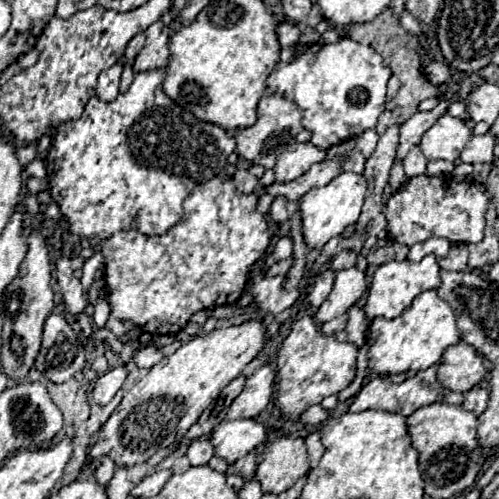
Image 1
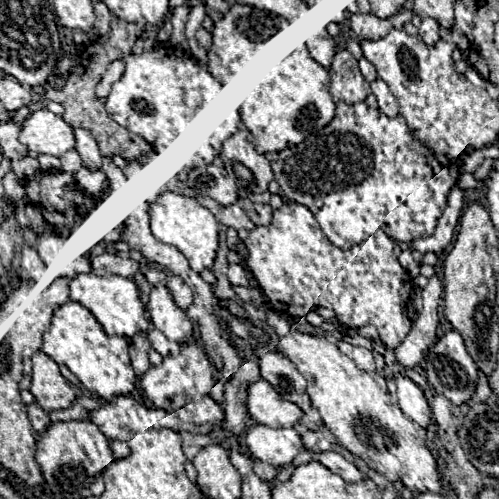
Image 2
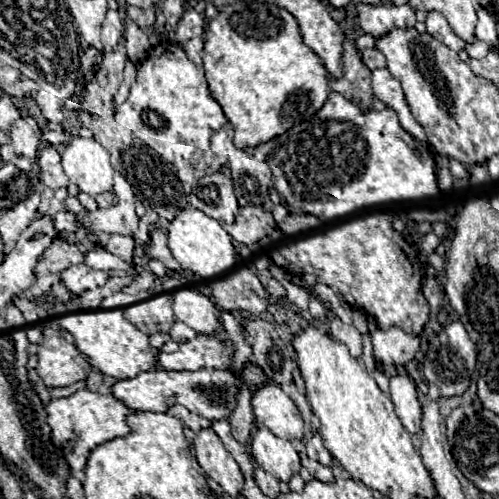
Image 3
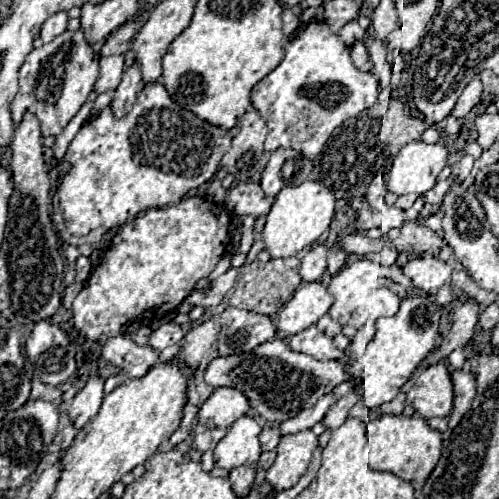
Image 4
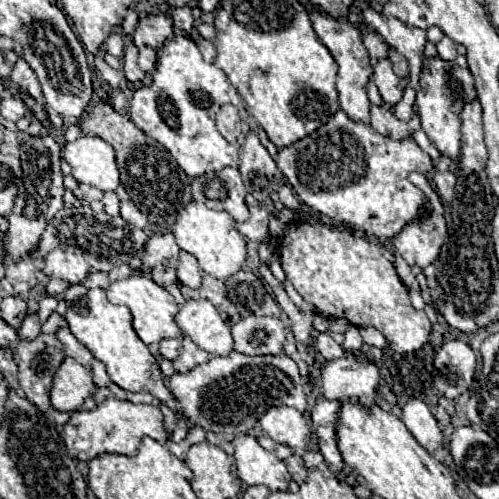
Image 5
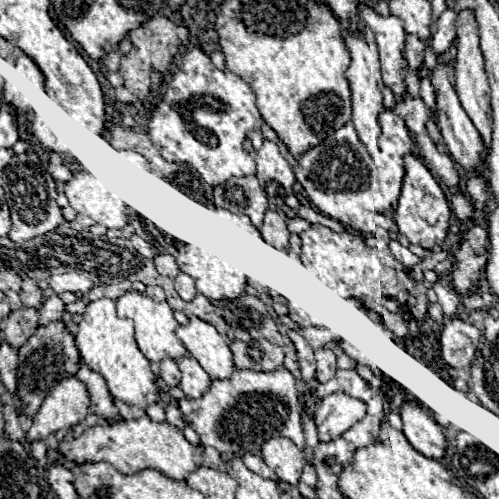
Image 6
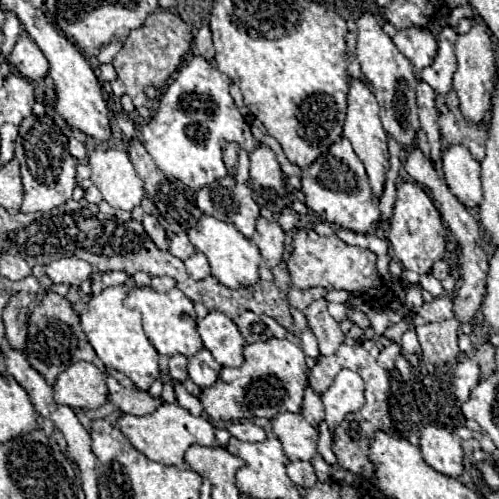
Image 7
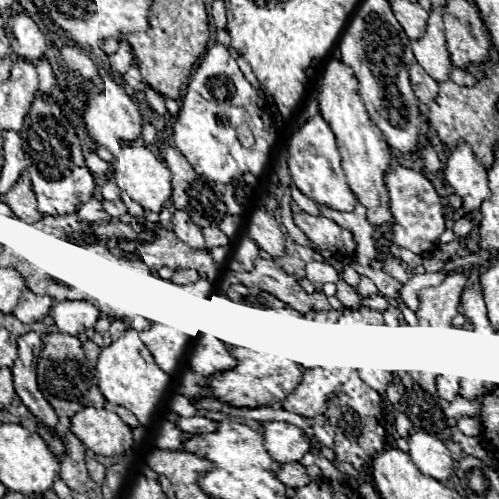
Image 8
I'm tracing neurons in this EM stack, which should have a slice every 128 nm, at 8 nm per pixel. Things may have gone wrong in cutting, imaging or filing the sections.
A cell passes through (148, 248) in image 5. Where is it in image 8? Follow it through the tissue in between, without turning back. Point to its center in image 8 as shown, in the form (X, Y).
(214, 237)

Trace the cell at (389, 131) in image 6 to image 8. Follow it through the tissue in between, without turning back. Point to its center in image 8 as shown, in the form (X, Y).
(315, 171)

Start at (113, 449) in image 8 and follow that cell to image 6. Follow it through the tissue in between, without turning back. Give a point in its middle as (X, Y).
(64, 406)

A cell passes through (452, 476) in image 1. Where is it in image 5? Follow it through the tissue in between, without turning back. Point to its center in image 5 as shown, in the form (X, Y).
(116, 427)

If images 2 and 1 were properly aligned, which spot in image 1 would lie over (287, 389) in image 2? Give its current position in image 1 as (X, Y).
(226, 393)

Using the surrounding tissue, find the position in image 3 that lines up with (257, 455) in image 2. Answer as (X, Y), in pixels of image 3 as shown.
(258, 454)

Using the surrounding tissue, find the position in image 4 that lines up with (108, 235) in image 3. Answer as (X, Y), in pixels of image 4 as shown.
(402, 228)

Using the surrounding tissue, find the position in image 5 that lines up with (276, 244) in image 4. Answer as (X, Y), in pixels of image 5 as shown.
(223, 257)

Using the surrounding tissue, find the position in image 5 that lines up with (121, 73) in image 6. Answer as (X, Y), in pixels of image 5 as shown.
(117, 67)

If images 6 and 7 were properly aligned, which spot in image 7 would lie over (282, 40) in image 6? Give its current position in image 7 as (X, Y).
(271, 38)

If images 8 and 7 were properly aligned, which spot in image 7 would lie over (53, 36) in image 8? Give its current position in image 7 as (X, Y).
(50, 47)

